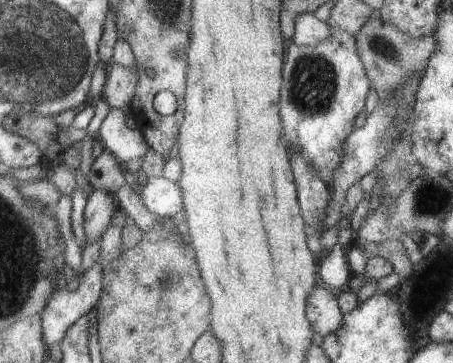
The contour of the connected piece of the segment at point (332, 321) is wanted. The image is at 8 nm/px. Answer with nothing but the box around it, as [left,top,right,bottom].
[305,284,343,337]

